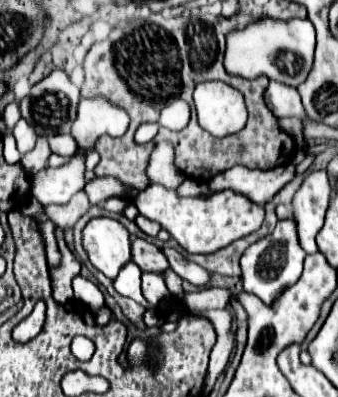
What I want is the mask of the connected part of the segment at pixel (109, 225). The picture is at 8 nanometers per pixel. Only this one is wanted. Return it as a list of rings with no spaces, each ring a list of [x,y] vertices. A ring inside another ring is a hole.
[[[95,217],[83,227],[83,249],[93,263],[109,279],[131,259],[129,231],[111,217]]]

